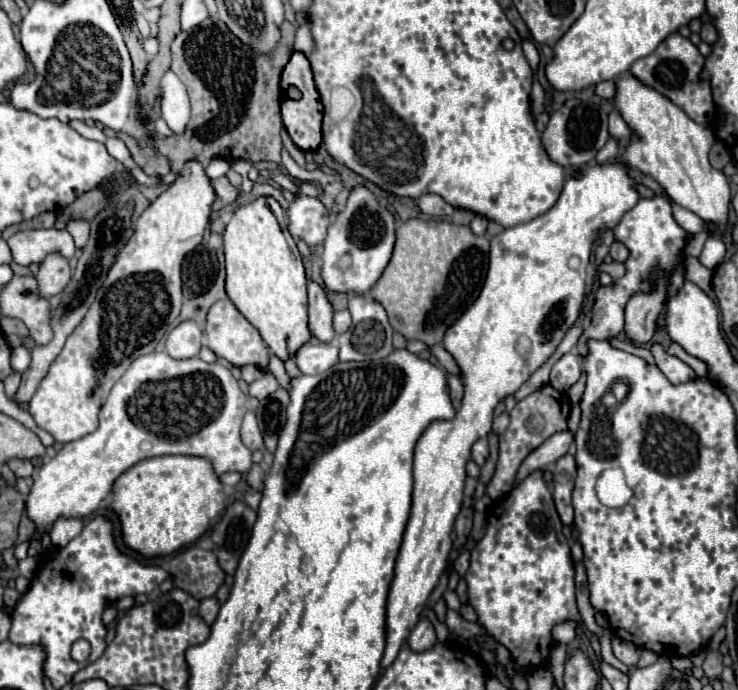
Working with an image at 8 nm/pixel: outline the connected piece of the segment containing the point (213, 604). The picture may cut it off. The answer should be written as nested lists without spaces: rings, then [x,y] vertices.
[[[216,597],[202,599],[202,601],[200,601],[200,615],[202,615],[202,619],[204,619],[208,625],[214,623],[214,619],[216,619],[216,615],[218,615],[218,609],[220,609],[220,603],[218,603]]]

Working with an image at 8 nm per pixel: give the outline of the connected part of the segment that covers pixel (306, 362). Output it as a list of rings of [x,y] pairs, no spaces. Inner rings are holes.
[[[304,343],[298,353],[294,355],[296,367],[302,375],[324,373],[338,361],[338,347],[334,343]]]

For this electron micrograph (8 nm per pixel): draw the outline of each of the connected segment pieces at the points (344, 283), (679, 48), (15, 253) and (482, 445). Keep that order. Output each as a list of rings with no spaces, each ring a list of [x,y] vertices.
[[[366,187],[352,189],[344,211],[328,227],[328,235],[320,253],[320,275],[324,287],[334,293],[368,295],[392,257],[394,231],[394,217],[380,207],[376,197]]]
[[[672,33],[658,45],[658,49],[654,53],[638,59],[632,65],[630,73],[634,77],[638,77],[642,83],[646,83],[652,89],[660,91],[662,95],[666,95],[678,107],[682,107],[690,119],[694,119],[696,123],[708,125],[714,117],[714,101],[712,101],[710,83],[706,79],[700,79],[704,61],[706,59],[700,55],[698,47],[692,45],[690,39],[682,37],[680,33]]]
[[[36,229],[36,231],[18,231],[8,241],[12,261],[18,265],[40,265],[46,255],[60,253],[66,259],[72,259],[76,247],[72,241],[72,235],[62,229]]]
[[[478,439],[472,447],[472,459],[482,467],[488,459],[488,441],[486,439]]]

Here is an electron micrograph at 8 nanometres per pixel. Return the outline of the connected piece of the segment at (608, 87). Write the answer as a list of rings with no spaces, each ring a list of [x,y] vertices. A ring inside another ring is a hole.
[[[602,81],[594,87],[594,93],[602,99],[612,99],[614,97],[614,81]]]

